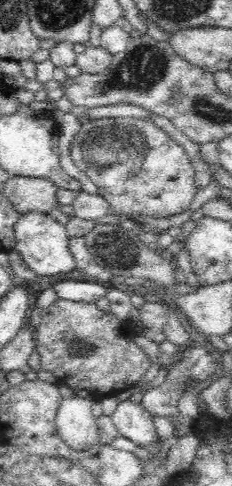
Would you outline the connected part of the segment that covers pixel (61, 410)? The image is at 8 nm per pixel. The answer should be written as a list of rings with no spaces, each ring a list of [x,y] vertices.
[[[80,397],[62,398],[57,410],[58,435],[68,447],[82,451],[97,443],[97,418],[92,415],[94,401]]]

